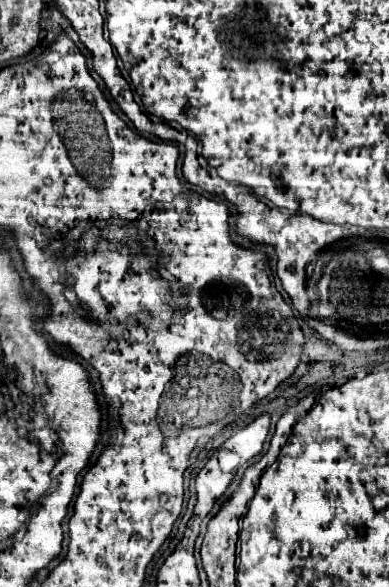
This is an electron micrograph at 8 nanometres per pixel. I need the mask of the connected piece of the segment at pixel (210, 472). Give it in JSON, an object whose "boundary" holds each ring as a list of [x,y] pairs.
{"boundary":[[[210,457],[210,461],[202,467],[202,471],[196,477],[196,493],[198,493],[198,501],[196,501],[196,517],[192,517],[188,529],[192,529],[194,537],[198,533],[198,525],[202,515],[208,515],[208,511],[212,509],[214,501],[228,489],[230,481],[232,481],[234,473],[224,473],[218,467],[218,459]]]}

